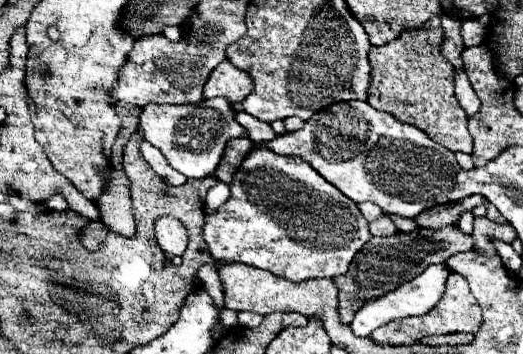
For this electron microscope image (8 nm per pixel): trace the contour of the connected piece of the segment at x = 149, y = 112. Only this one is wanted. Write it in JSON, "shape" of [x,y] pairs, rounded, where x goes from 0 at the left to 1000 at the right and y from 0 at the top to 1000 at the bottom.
{"shape":[[[426,274],[386,280],[382,299],[380,291],[354,297],[293,297],[289,291],[266,325],[266,370],[273,376],[273,393],[281,393],[293,415],[300,415],[312,432],[312,444],[319,449],[319,460],[331,477],[338,477],[342,489],[350,489],[361,506],[388,506],[388,500],[407,494],[407,477],[419,466],[423,432],[426,432],[434,398],[446,387],[468,381],[461,353],[449,347],[449,336],[446,336],[442,294]]]}

